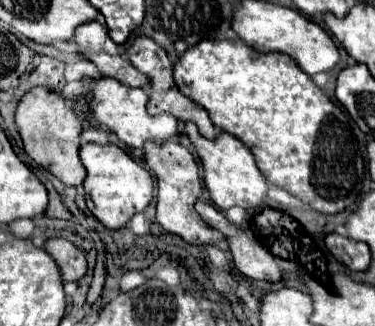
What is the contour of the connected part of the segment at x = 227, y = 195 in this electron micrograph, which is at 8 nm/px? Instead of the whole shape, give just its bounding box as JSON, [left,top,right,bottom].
[186,121,268,211]

